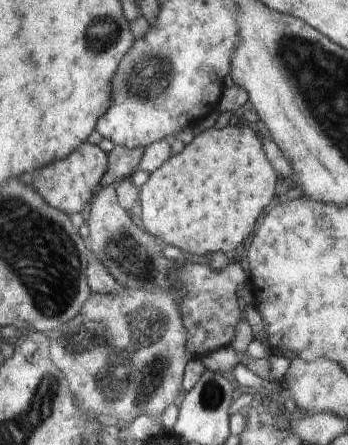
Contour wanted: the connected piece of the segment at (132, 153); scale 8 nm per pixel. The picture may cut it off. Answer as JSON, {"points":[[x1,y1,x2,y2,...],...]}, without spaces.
{"points":[[115,144,113,150,107,154,109,165,100,181,101,185,105,187,118,184,120,180,131,177,139,168,143,152,144,147,127,149,127,147]]}

